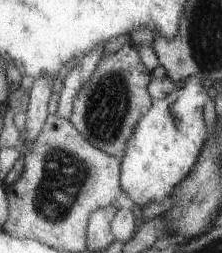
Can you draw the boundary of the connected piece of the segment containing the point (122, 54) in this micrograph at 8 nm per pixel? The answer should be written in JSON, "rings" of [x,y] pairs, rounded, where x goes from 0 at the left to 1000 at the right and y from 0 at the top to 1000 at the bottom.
{"rings":[[[550,178],[505,217],[450,229],[396,320],[342,364],[306,458],[315,486],[423,581],[514,625],[545,625],[563,609],[572,561],[622,474],[676,431],[658,332],[680,296],[667,296],[658,265],[622,233],[622,190]]]}

